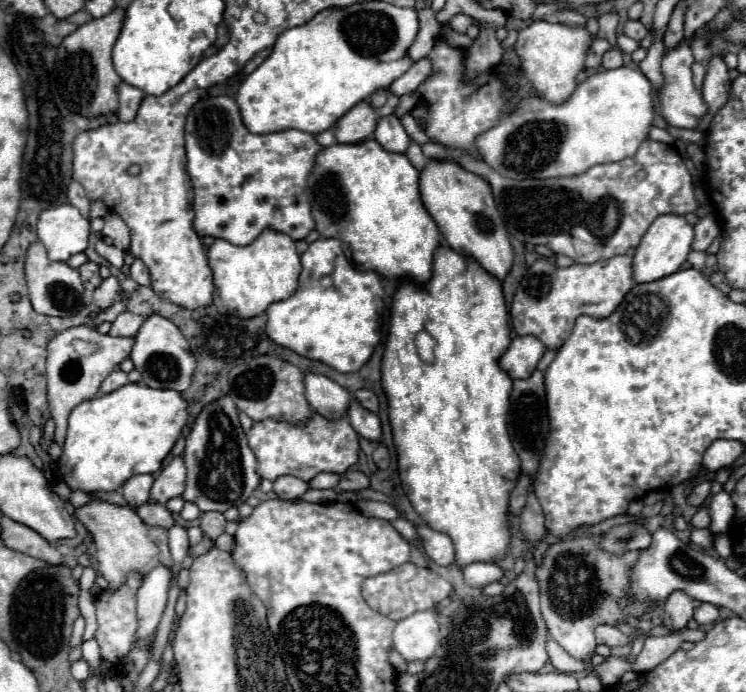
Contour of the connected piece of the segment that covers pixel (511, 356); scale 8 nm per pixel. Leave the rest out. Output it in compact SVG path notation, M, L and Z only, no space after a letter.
M514 337L508 351L500 359L500 367L512 379L526 379L536 369L546 347L536 337Z

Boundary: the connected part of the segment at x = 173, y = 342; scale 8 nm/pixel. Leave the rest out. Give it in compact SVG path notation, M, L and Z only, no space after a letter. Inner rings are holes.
M152 315L144 321L144 325L140 327L140 331L134 339L136 339L136 343L130 353L130 359L134 361L136 371L140 371L144 385L148 385L152 389L172 389L178 393L182 393L190 387L192 373L196 369L196 359L190 353L188 341L184 339L180 329L172 321L164 319L162 315Z

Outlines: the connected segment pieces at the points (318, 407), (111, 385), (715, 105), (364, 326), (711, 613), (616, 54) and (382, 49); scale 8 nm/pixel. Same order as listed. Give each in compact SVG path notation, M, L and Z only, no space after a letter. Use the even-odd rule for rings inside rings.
M308 373L304 377L304 385L306 385L306 399L316 413L320 413L326 419L346 417L346 411L352 403L352 395L344 387L340 387L336 381L324 375L314 373Z
M112 371L112 373L102 381L100 391L102 391L102 393L112 393L112 391L116 391L118 387L122 387L122 385L126 385L126 383L128 383L128 375L126 375L124 371Z
M714 55L708 65L704 85L702 85L702 95L708 105L708 115L700 123L700 131L706 131L706 125L710 123L710 119L718 113L718 109L722 109L722 105L726 105L726 101L730 97L728 67L722 61L722 57L718 57L718 55Z
M318 239L310 243L308 249L302 253L302 273L298 289L288 299L272 303L268 307L266 333L274 343L288 347L302 357L322 361L340 373L358 371L370 359L374 347L380 341L382 297L384 289L380 277L374 271L358 271L352 263L348 263L338 239Z
M702 603L696 611L694 611L694 621L698 625L712 625L718 621L718 607L710 605L710 603Z
M610 49L610 51L604 53L604 57L602 57L604 69L616 69L616 67L622 67L622 65L624 65L624 59L622 59L620 49Z
M366 1L342 9L324 9L308 23L286 29L286 33L282 33L274 43L272 53L254 73L242 81L236 93L244 125L252 133L298 129L316 135L330 129L356 103L366 101L378 89L388 89L394 79L412 67L412 61L408 59L408 47L414 43L416 33L416 9L396 7L386 1Z

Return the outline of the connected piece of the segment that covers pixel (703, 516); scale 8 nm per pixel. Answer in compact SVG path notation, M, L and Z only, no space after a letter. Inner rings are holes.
M700 507L690 523L692 523L692 527L708 527L710 525L710 509L708 507Z

